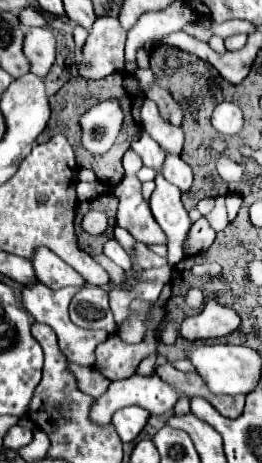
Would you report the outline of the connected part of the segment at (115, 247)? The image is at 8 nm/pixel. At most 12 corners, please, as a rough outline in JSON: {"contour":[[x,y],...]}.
{"contour":[[115,238],[105,242],[105,252],[123,270],[131,268],[127,252]]}

